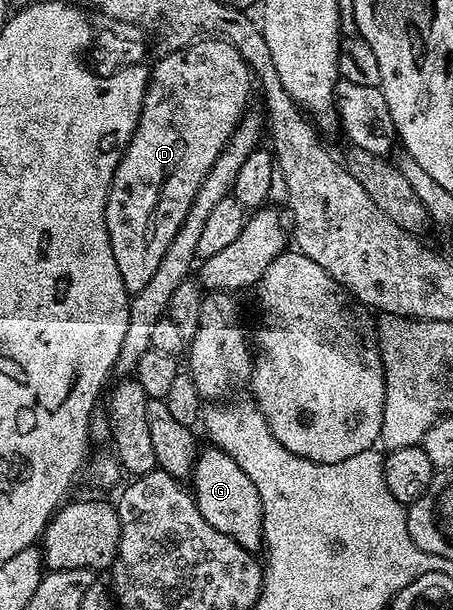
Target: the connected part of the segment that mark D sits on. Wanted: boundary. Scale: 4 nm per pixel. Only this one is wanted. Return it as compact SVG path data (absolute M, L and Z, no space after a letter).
M203 37L182 51L171 51L163 54L161 58L162 60L150 71L150 84L146 87L146 96L142 102L142 112L138 118L134 136L130 138L130 143L126 147L125 153L122 154L122 160L119 161L116 173L112 177L112 185L106 202L106 224L112 245L112 257L116 257L116 269L120 269L120 277L124 281L127 292L130 293L144 289L144 285L148 285L148 281L152 281L152 275L159 268L160 261L164 261L164 253L168 253L168 245L172 245L172 237L176 237L176 231L182 227L184 217L188 217L188 209L192 205L208 169L212 169L216 157L220 157L220 153L226 142L232 137L236 125L246 114L248 110L246 102L250 99L250 83L252 87L250 64L243 61L240 53L227 39Z

